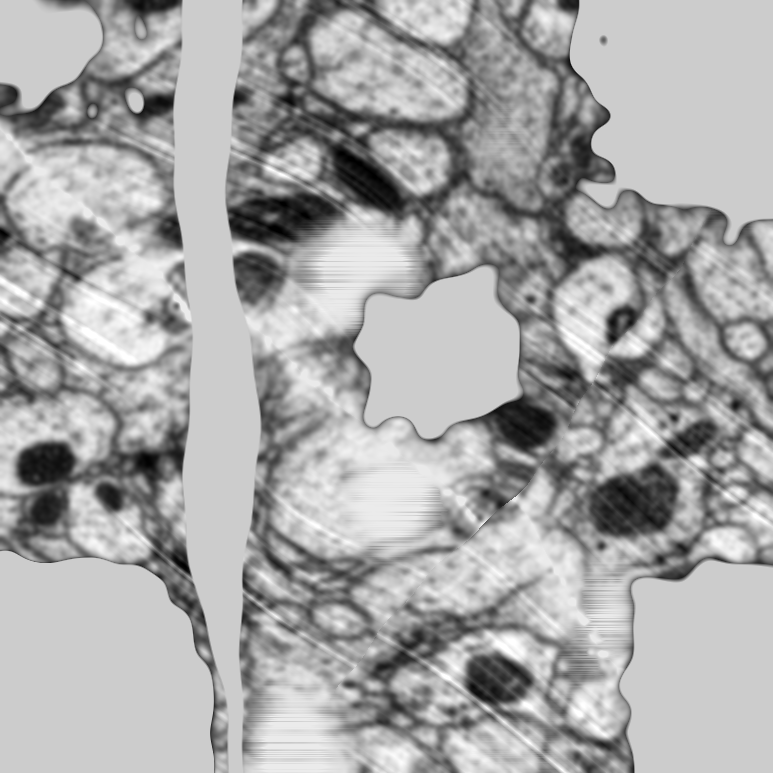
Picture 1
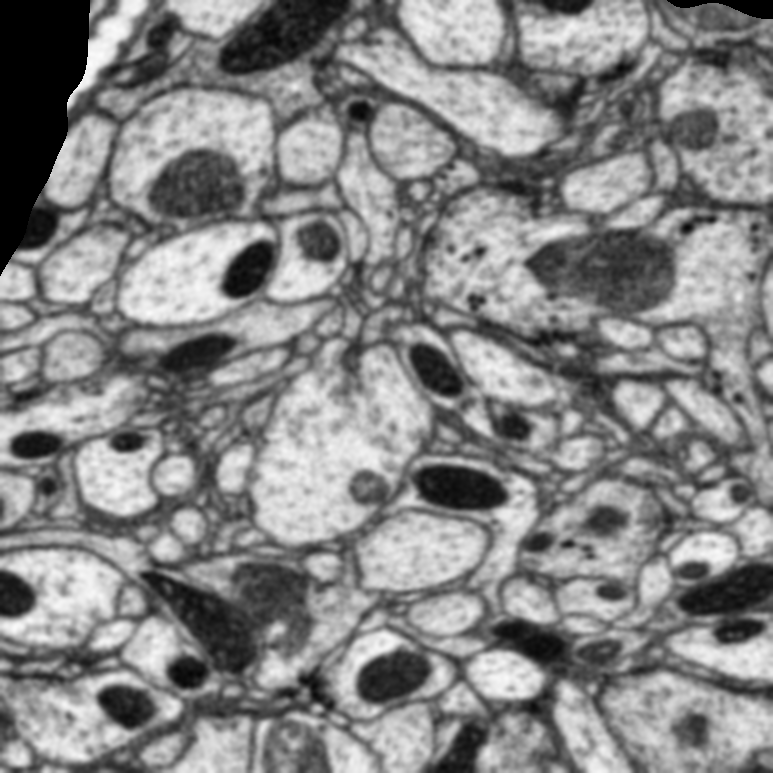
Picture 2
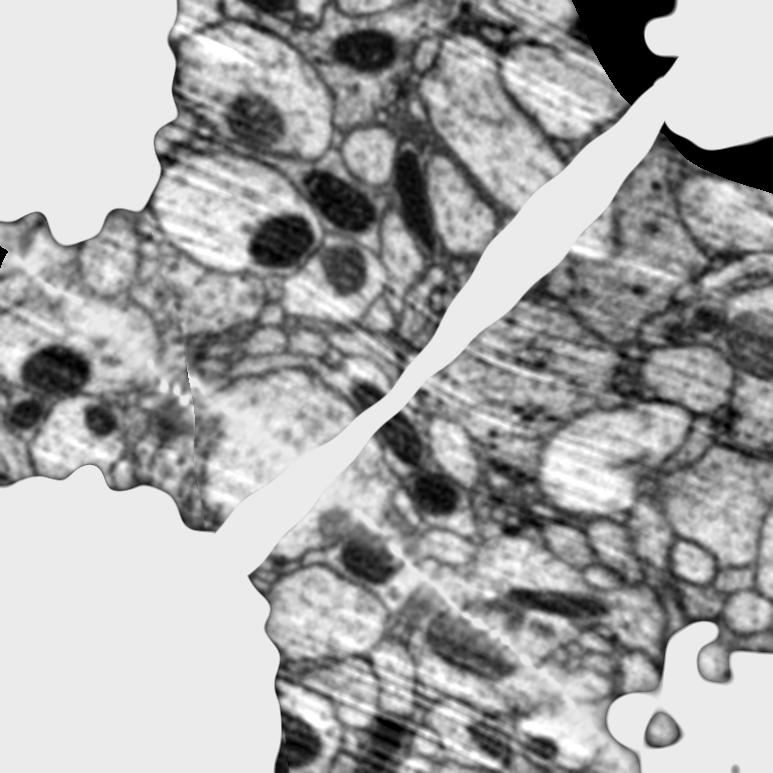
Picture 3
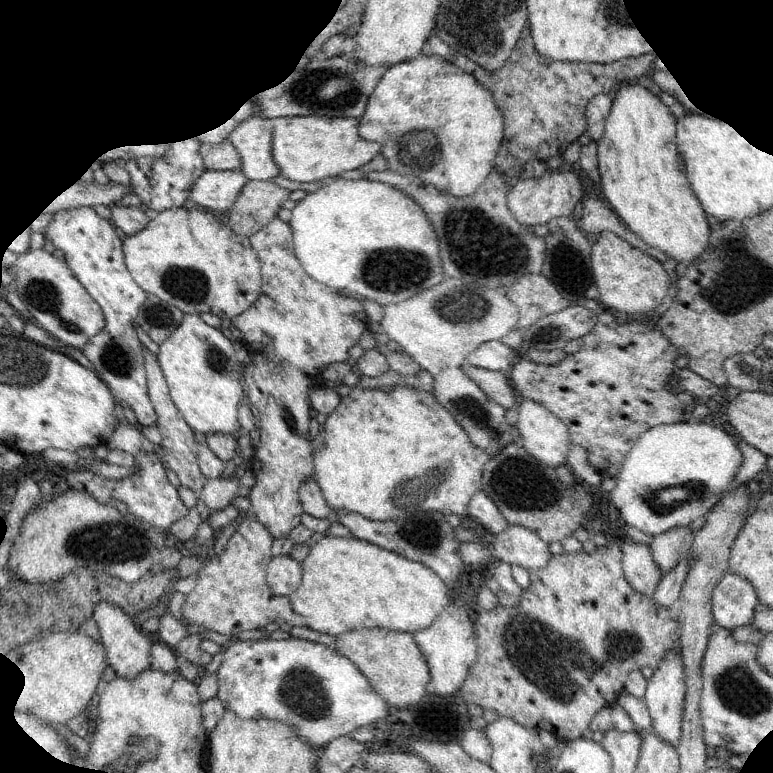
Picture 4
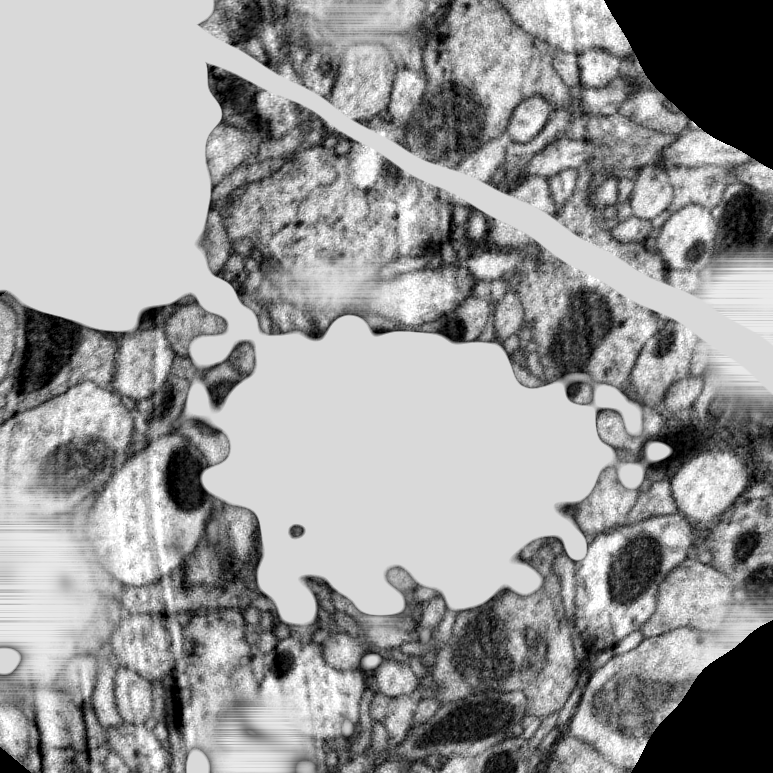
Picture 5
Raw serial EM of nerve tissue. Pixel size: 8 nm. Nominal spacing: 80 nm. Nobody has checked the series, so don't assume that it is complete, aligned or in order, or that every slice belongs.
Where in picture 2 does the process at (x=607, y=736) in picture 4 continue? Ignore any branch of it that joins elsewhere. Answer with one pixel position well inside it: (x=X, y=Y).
(x=756, y=529)

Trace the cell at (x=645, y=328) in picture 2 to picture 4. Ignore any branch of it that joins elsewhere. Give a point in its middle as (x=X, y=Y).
(x=680, y=468)

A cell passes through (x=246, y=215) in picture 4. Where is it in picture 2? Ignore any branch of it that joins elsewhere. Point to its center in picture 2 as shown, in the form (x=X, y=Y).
(x=72, y=357)

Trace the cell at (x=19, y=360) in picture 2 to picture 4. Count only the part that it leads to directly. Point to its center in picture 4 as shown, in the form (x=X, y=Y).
(x=217, y=191)

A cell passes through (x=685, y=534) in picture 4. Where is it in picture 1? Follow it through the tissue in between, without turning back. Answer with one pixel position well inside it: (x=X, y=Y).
(x=672, y=357)

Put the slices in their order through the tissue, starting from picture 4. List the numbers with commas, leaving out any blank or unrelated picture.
4, 1, 3, 5, 2

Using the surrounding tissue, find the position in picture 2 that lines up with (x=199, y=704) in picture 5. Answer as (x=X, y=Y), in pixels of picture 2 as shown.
(x=48, y=407)

